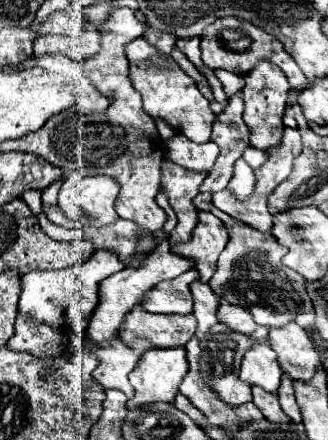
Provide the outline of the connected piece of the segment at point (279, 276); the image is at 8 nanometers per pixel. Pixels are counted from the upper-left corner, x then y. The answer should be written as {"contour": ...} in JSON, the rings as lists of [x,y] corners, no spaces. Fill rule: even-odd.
{"contour":[[[197,194],[193,198],[193,204],[197,210],[207,210],[215,214],[229,232],[229,242],[219,256],[217,270],[213,278],[209,280],[209,286],[217,296],[229,298],[231,304],[239,304],[245,310],[249,310],[257,324],[261,326],[285,326],[289,324],[297,314],[309,312],[311,300],[305,292],[305,278],[301,278],[295,270],[289,270],[283,266],[281,258],[285,256],[285,246],[279,246],[271,232],[259,232],[251,226],[245,226],[243,222],[237,222],[235,218],[229,218],[225,212],[215,208],[209,200],[209,194]]]}

